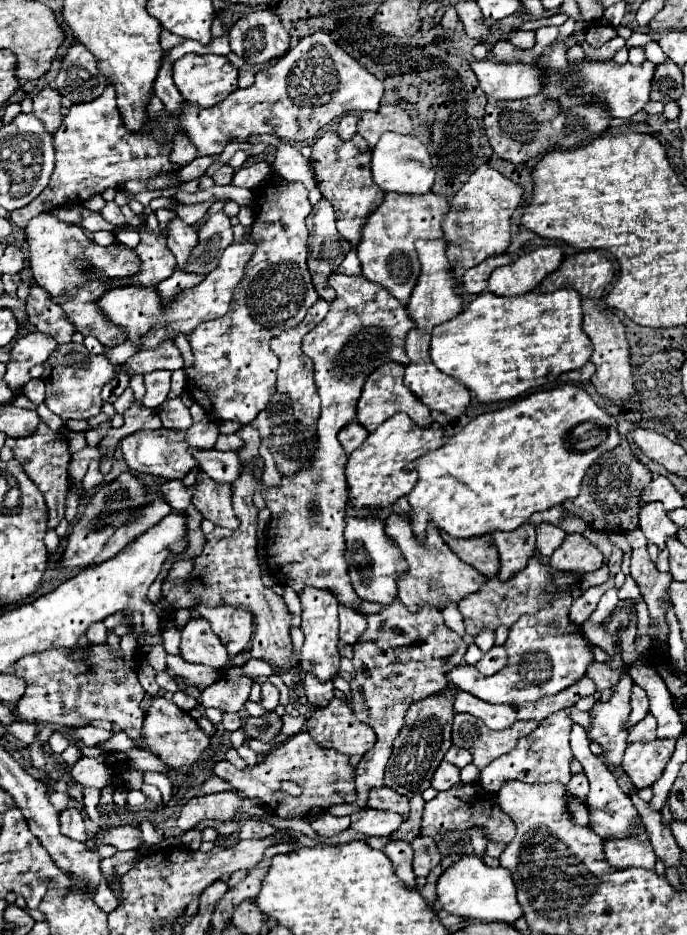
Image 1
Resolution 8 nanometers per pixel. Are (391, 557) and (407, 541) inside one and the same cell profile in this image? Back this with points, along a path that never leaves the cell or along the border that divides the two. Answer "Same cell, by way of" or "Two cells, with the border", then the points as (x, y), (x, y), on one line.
Two cells, with the border (385, 523), (386, 535), (398, 544), (404, 563), (407, 564), (407, 570), (399, 574), (399, 577), (396, 579), (397, 598)

